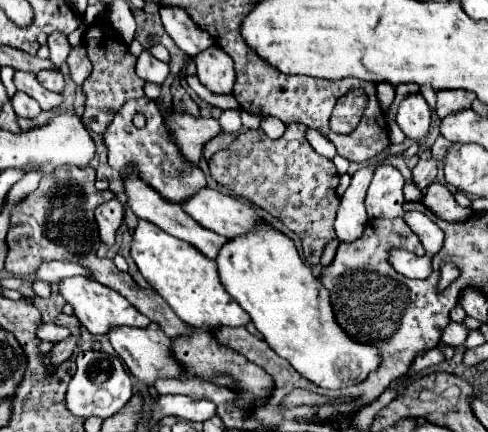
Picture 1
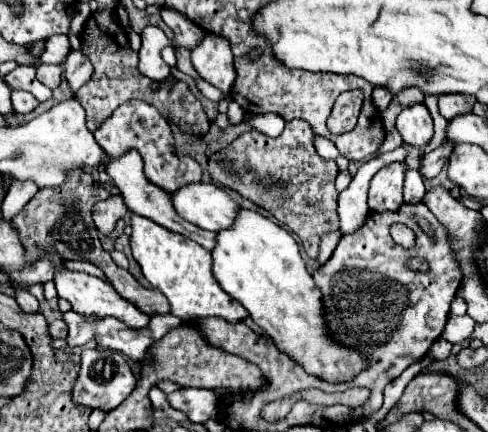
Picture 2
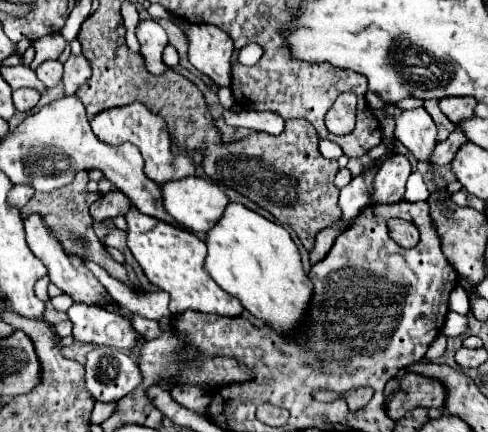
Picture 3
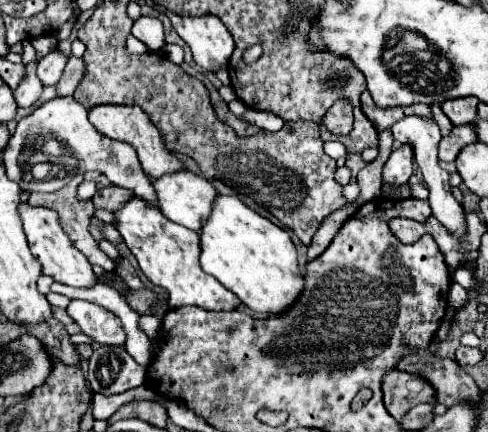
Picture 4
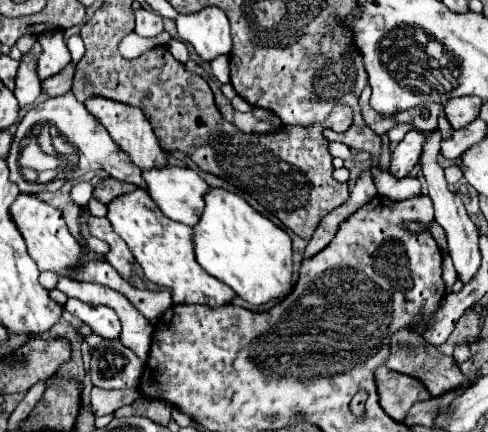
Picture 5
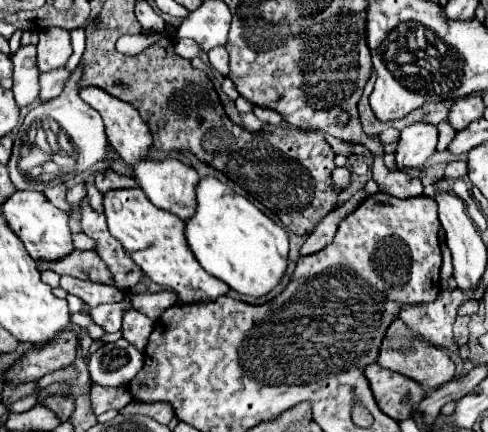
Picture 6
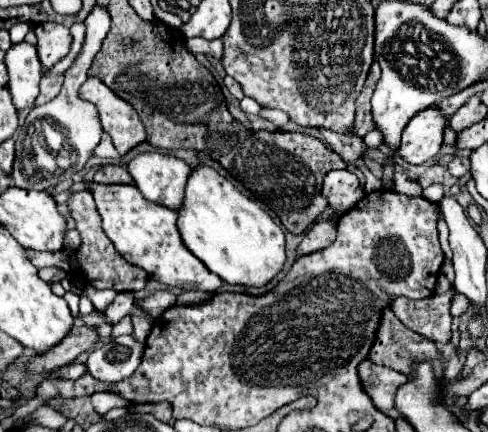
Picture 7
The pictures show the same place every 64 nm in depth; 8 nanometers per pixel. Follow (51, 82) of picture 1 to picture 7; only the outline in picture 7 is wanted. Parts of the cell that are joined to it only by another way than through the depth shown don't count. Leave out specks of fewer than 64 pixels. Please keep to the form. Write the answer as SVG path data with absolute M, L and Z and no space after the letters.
M44 22L34 28L38 36L38 58L44 68L54 66L60 58L64 58L72 46L72 34L66 26L56 22Z

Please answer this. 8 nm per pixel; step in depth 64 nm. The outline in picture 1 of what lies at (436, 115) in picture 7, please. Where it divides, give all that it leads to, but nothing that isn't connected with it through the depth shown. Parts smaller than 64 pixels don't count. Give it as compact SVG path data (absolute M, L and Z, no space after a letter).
M378 166L366 194L366 210L370 218L402 216L404 178L398 168Z

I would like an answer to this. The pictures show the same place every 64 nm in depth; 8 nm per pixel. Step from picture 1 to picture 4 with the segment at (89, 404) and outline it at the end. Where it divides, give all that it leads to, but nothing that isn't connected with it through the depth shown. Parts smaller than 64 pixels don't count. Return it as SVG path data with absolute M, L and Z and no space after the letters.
M94 346L88 380L92 392L120 394L144 384L146 368L140 366L124 346Z

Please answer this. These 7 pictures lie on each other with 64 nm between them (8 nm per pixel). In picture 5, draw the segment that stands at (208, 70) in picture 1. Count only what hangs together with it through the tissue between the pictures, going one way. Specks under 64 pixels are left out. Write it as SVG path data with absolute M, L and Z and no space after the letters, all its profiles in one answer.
M216 6L202 8L194 14L180 14L176 20L178 38L192 44L202 60L212 60L218 54L228 54L232 46L228 16Z

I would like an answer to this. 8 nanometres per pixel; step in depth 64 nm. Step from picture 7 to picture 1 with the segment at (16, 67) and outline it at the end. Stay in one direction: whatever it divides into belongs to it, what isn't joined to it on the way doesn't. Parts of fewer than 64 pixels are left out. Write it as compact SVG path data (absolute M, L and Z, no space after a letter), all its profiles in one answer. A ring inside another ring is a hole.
M54 32L48 36L48 48L50 48L50 60L52 62L66 62L66 58L72 50L68 38L60 32ZM16 92L12 96L12 108L22 118L36 118L40 114L40 104L36 104L36 100L32 100L28 94L22 92Z

